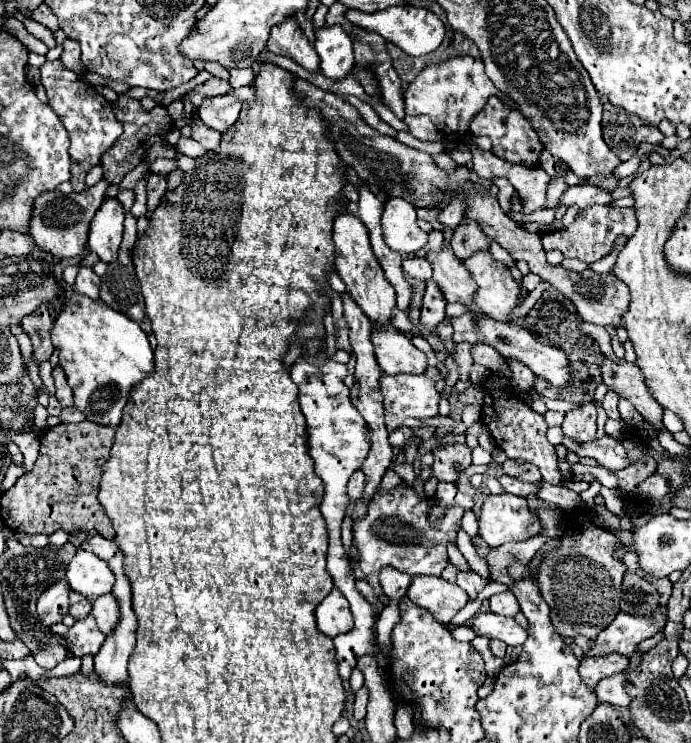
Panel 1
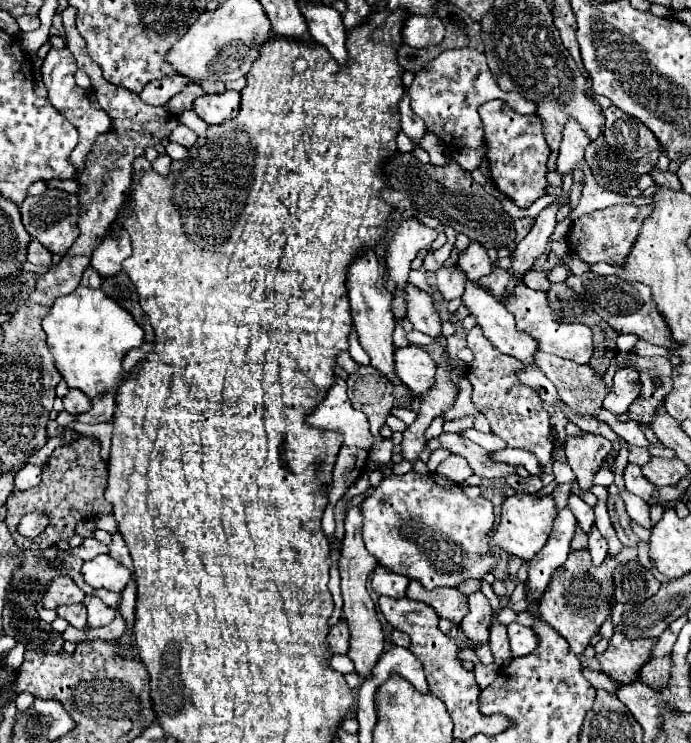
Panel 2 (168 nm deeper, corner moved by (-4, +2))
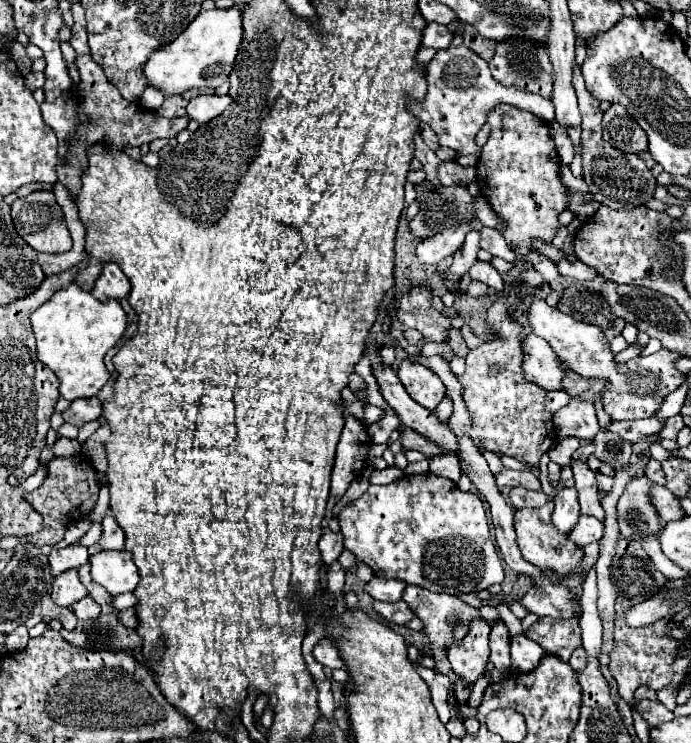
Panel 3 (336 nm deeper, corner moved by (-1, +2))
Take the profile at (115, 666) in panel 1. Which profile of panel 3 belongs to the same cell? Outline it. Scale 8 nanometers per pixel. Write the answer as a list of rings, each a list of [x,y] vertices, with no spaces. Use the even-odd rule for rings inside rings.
[[[107,515],[103,519],[103,533],[101,533],[99,545],[105,551],[109,551],[109,549],[123,549],[123,531],[117,525],[113,515]]]

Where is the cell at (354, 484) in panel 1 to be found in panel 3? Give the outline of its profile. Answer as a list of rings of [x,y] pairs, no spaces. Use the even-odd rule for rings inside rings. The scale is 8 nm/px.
[[[323,637],[323,639],[315,645],[313,657],[315,657],[321,665],[327,665],[327,667],[331,667],[331,669],[341,669],[341,667],[345,667],[345,663],[343,663],[343,659],[341,659],[341,655],[339,655],[339,649],[335,647],[333,639],[329,639],[329,637]]]

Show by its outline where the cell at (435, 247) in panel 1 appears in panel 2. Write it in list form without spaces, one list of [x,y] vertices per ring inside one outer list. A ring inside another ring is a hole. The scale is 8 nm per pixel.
[[[468,281],[468,283],[466,283],[466,291],[464,291],[464,295],[462,295],[462,301],[464,301],[464,305],[470,309],[470,313],[476,317],[478,325],[480,325],[482,331],[484,331],[484,337],[490,339],[496,349],[500,349],[500,351],[506,353],[506,355],[512,355],[512,357],[518,359],[522,365],[534,365],[534,355],[536,355],[536,351],[538,351],[538,341],[536,341],[532,335],[528,335],[526,331],[518,331],[518,329],[516,329],[512,313],[510,313],[496,297],[488,295],[488,293],[482,291],[476,283]]]

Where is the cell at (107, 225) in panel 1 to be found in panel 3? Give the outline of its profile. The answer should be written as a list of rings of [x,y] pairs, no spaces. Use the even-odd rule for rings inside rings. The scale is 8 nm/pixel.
[[[109,261],[109,263],[103,263],[103,271],[101,275],[97,277],[97,283],[93,287],[93,295],[101,301],[105,299],[121,299],[121,297],[127,297],[131,285],[125,277],[125,273],[117,267],[117,263]]]

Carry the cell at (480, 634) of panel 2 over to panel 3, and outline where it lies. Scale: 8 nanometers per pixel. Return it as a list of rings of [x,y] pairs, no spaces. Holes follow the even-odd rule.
[[[477,617],[469,625],[465,639],[449,645],[447,659],[451,663],[451,669],[461,679],[465,679],[467,685],[473,685],[477,677],[485,673],[485,663],[489,661],[487,637],[489,637],[489,625],[483,617]]]

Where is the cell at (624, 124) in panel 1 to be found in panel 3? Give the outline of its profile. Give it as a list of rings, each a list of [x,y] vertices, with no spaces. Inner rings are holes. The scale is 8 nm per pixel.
[[[611,105],[603,115],[603,139],[625,153],[647,151],[647,135],[623,105]]]

